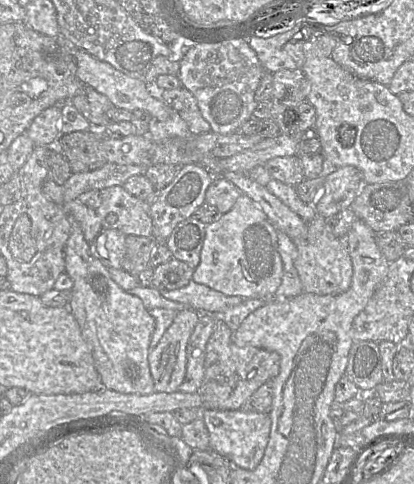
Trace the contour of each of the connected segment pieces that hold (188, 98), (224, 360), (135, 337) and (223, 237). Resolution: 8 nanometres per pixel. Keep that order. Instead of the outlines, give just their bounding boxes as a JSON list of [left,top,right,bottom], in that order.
[[162,86,211,135],[197,320,280,410],[65,215,155,394],[192,193,283,299]]

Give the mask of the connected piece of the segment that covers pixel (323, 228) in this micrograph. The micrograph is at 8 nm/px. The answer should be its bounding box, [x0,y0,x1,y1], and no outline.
[293,215,353,295]

